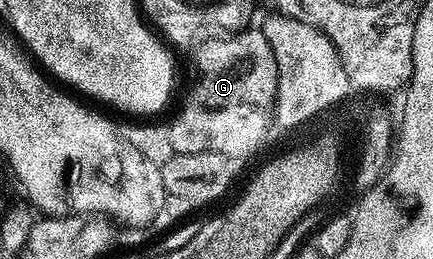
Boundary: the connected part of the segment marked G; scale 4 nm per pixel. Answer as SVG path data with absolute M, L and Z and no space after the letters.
M244 29L224 41L207 41L193 53L199 80L187 95L183 108L175 120L170 120L170 144L176 155L181 153L221 153L230 159L242 161L263 143L267 130L273 127L275 94L277 93L277 61L273 49L262 30Z

